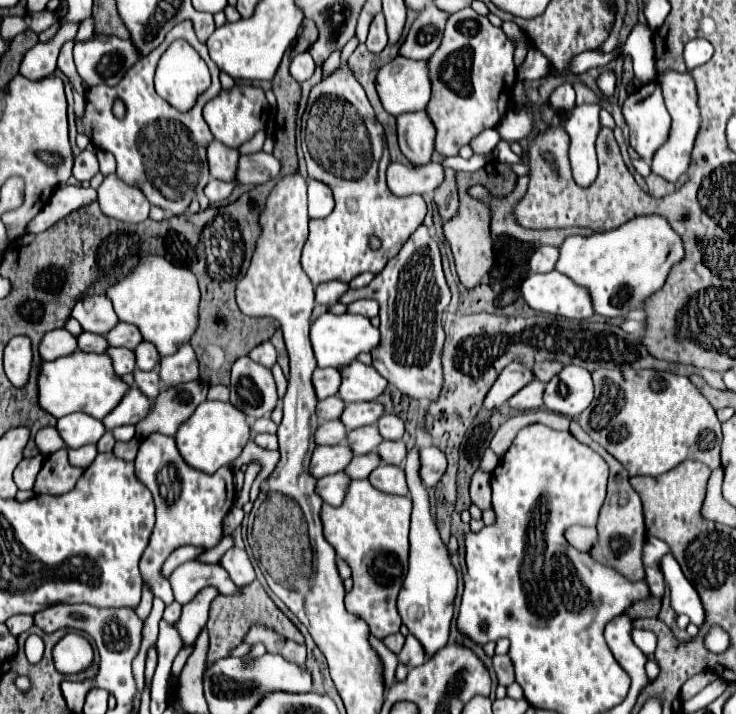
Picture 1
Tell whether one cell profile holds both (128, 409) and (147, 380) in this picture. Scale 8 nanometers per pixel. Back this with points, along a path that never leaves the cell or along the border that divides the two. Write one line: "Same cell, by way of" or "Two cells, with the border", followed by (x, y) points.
Two cells, with the border (135, 384), (137, 384), (137, 386), (140, 388), (140, 391), (144, 393), (146, 397), (149, 397), (151, 400), (153, 400)

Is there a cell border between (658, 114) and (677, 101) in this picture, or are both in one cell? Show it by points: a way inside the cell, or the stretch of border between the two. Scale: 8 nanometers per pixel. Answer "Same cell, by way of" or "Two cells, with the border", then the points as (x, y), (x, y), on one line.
Two cells, with the border (651, 163), (656, 151), (668, 141), (672, 126), (672, 118), (663, 96), (663, 89), (658, 81)

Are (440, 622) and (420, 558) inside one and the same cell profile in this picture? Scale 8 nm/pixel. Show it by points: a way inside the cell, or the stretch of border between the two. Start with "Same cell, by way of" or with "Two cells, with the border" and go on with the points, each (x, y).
Same cell, by way of (440, 619)

